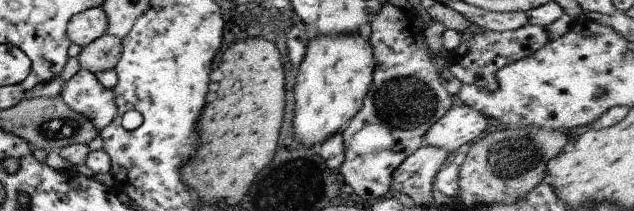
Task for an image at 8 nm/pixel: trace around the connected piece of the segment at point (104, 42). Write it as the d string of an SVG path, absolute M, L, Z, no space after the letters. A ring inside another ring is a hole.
M105 34L84 46L76 57L80 68L93 74L114 69L122 54L121 40Z

